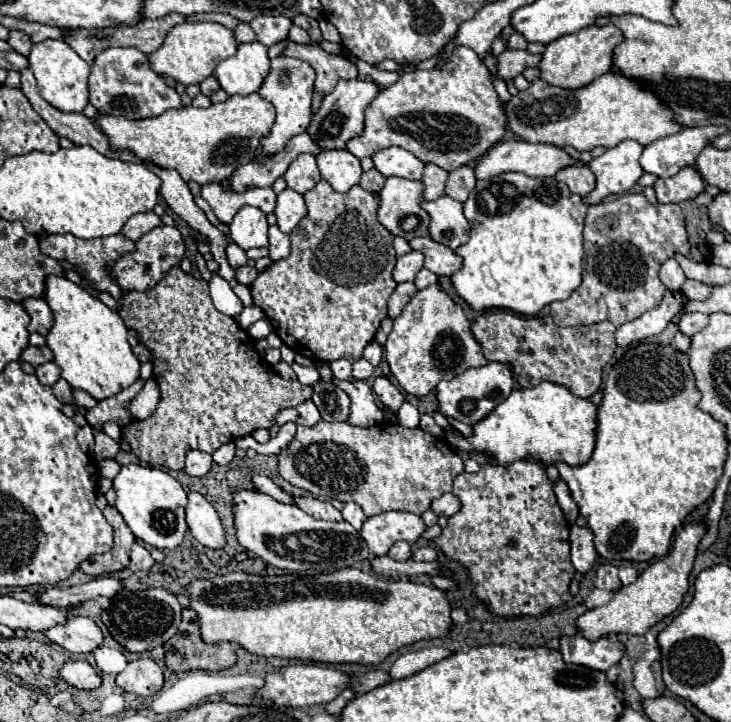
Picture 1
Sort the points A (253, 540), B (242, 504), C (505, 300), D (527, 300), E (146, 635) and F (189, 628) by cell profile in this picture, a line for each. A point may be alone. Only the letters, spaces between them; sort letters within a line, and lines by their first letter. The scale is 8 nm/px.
A B
C D
E
F

